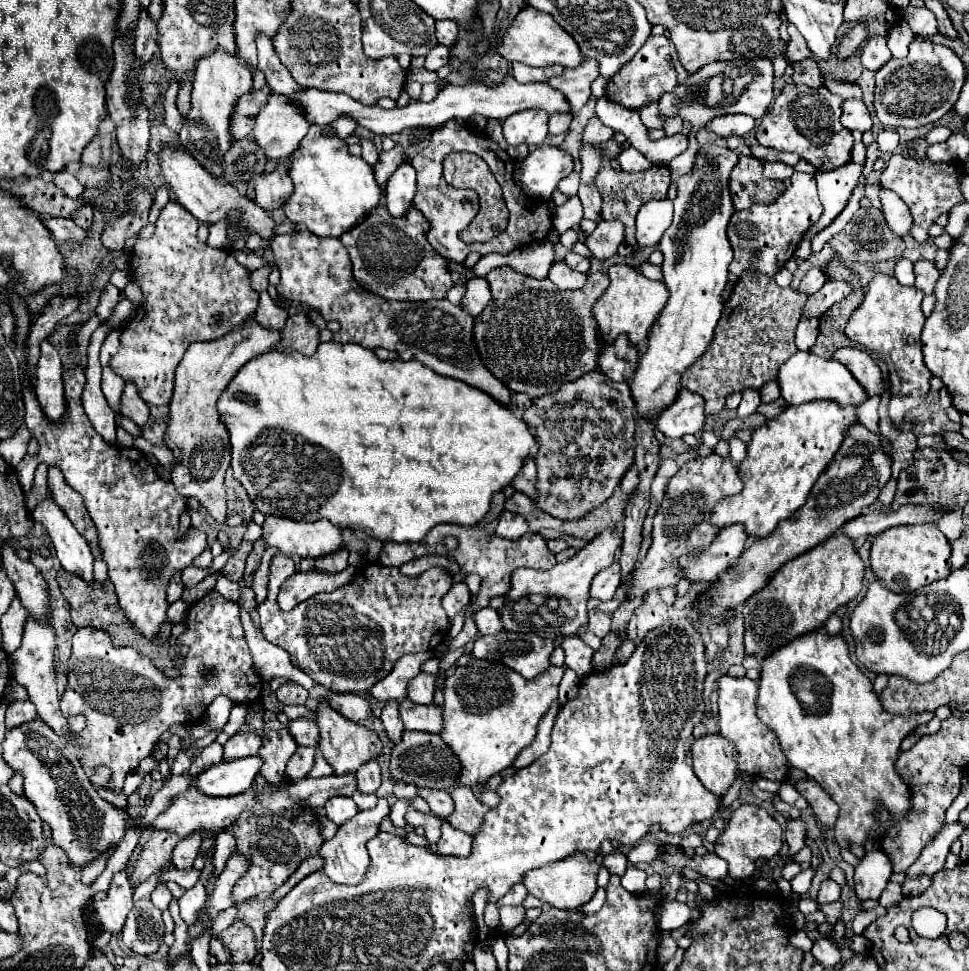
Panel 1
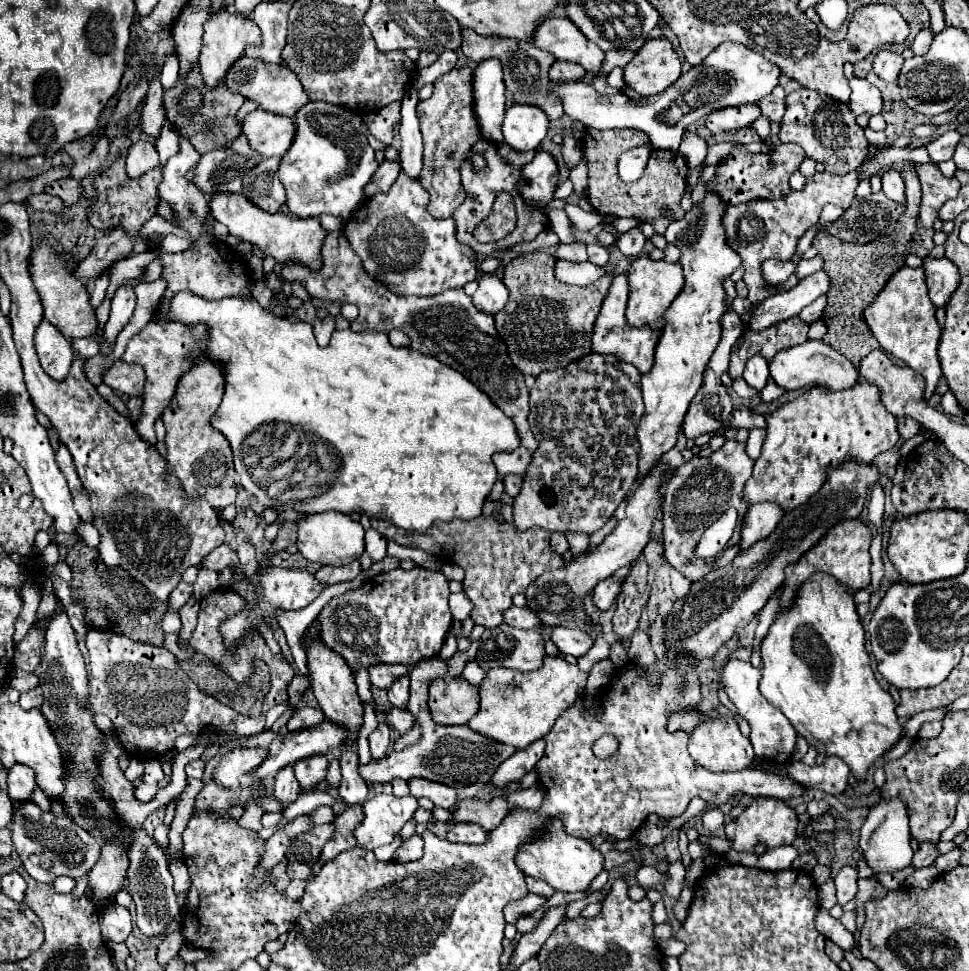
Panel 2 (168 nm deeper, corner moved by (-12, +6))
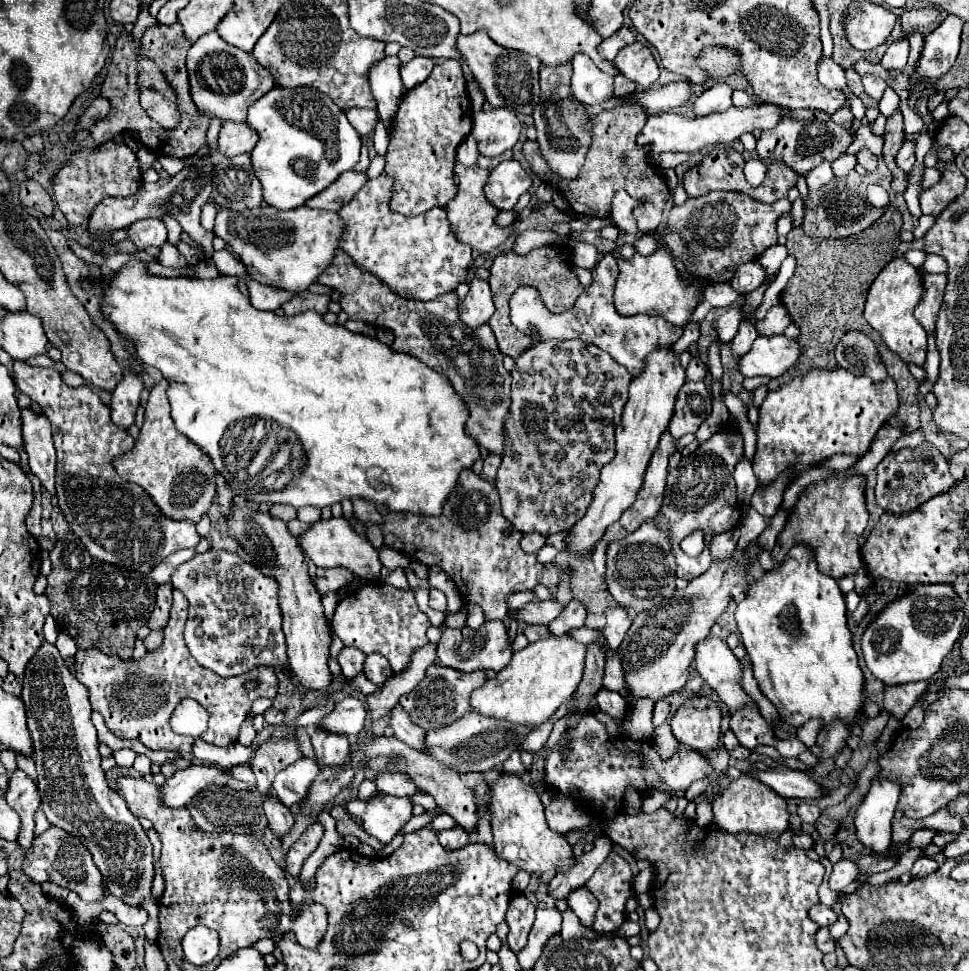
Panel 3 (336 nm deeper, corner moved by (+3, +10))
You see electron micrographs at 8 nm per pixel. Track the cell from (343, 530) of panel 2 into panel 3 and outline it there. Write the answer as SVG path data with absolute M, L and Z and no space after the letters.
M345 517L317 521L309 531L305 531L299 537L299 541L301 541L305 555L317 567L345 567L351 573L359 575L363 581L373 581L373 579L377 581L379 579L379 571L383 567L383 563L379 561L379 551L365 537L355 533L355 529L349 525L349 521Z

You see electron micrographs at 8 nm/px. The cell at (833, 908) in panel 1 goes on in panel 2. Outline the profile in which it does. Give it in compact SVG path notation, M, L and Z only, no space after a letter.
M860 879L858 881L858 893L854 897L856 903L856 925L860 927L864 923L864 903L870 899L880 899L882 895L886 895L886 887L880 885L874 879Z

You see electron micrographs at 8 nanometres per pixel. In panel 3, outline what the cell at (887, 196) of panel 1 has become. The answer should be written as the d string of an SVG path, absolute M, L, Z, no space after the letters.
M861 149L857 153L857 161L859 165L863 165L867 171L875 171L877 169L877 157L869 151L869 149Z

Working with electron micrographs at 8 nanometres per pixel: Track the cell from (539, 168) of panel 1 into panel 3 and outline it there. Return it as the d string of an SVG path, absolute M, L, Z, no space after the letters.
M503 161L489 171L489 179L483 187L485 199L499 211L511 211L519 197L529 191L531 179L519 161Z

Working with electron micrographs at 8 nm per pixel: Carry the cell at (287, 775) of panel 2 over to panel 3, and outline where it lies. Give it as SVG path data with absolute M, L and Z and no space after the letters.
M265 799L263 809L265 809L265 815L269 819L269 829L275 835L275 839L285 837L295 823L291 811L279 799Z

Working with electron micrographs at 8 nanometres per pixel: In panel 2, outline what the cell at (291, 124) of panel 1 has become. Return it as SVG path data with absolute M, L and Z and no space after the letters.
M256 109L246 115L244 133L260 155L264 157L284 157L294 143L296 121L292 117L274 115L264 109Z

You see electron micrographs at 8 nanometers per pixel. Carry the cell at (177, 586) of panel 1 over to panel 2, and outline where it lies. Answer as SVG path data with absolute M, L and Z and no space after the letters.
M180 581L178 587L172 591L172 595L170 595L170 599L168 599L168 607L170 607L172 611L178 611L178 609L190 599L190 595L192 595L192 585L186 583L186 581Z

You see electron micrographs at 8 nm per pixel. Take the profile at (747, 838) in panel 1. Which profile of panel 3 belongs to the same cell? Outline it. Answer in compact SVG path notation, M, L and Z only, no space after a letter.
M741 773L733 783L727 785L713 801L713 823L729 833L751 831L763 837L777 837L781 831L789 827L789 813L787 803L775 791L771 791L765 783L761 783L751 773Z

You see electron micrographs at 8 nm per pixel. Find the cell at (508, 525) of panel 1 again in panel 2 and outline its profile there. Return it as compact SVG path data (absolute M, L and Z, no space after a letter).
M590 353L580 363L564 371L544 371L530 391L532 431L540 443L532 463L524 475L522 491L514 499L514 525L520 531L542 527L548 531L598 531L616 511L618 503L628 495L632 483L638 479L640 443L636 429L644 413L640 393L640 371L630 363L618 361L614 355Z

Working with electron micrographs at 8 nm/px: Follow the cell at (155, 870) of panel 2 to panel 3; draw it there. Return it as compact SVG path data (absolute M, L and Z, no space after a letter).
M43 643L37 655L29 661L23 679L23 703L27 707L27 725L33 737L35 751L35 767L37 767L37 787L41 793L41 809L47 815L49 823L61 827L69 835L77 837L93 855L95 865L103 873L105 885L111 895L121 901L137 907L141 899L151 897L153 883L153 845L137 821L135 815L127 809L125 799L117 791L111 791L105 779L105 771L101 769L101 755L97 751L97 731L91 723L91 705L89 693L77 679L69 673L61 655L57 655L57 647Z

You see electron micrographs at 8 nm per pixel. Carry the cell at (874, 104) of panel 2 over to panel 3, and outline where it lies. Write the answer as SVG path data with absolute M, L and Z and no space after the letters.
M821 57L819 59L819 67L817 67L817 75L821 85L829 87L829 89L845 89L847 87L847 79L845 79L845 71L843 67L835 65L831 57Z

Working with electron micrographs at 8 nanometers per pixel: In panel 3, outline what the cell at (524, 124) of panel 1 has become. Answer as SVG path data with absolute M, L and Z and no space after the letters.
M489 109L473 115L471 135L477 141L479 155L497 157L519 141L521 121L509 109Z

